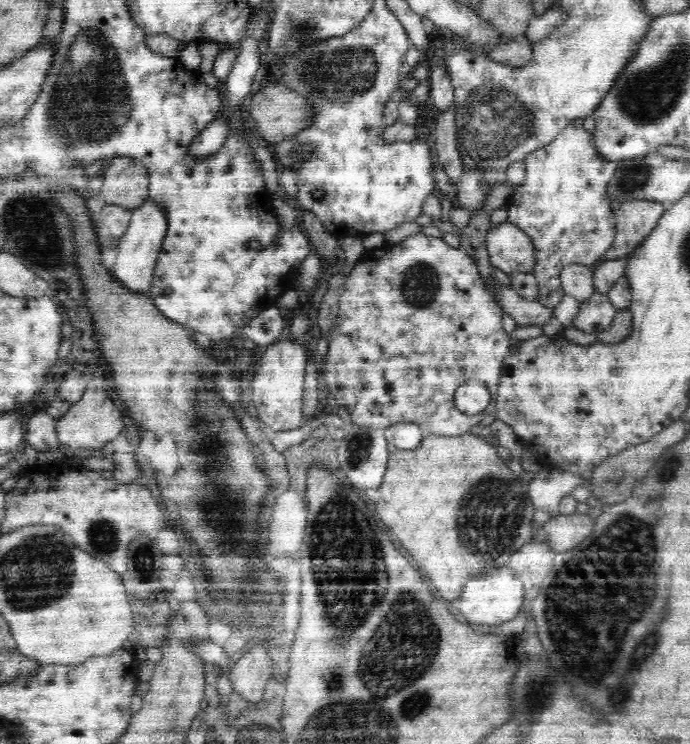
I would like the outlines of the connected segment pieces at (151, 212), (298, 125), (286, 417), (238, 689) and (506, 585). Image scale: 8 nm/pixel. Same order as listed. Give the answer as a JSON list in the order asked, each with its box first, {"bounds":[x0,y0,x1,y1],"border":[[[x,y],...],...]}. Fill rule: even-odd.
[{"bounds":[110,198,168,294],"border":[[[148,198],[138,208],[133,209],[130,224],[128,224],[126,232],[119,238],[117,257],[110,270],[130,291],[148,294],[162,242],[166,238],[166,230],[168,230],[166,211],[152,199]]]},{"bounds":[244,83,315,144],"border":[[[277,83],[268,84],[263,90],[252,95],[252,102],[244,111],[250,114],[250,120],[254,120],[258,134],[270,144],[279,143],[300,134],[314,122],[315,115],[305,98]]]},{"bounds":[252,338,307,433],"border":[[[289,338],[269,345],[259,360],[261,367],[252,378],[252,411],[259,416],[260,423],[268,433],[282,432],[282,430],[294,430],[306,424],[302,414],[303,386],[305,377],[305,364],[307,363],[307,338],[290,340]]]},{"bounds":[228,645,272,707],"border":[[[260,645],[247,653],[241,652],[228,672],[233,691],[248,700],[249,707],[256,707],[264,700],[264,687],[272,674],[272,661],[267,650]]]},{"bounds":[452,567,525,624],"border":[[[508,567],[491,570],[486,574],[476,574],[474,578],[466,581],[460,594],[460,602],[452,602],[454,608],[470,622],[470,624],[496,624],[512,620],[520,606],[525,592],[522,581],[516,578],[514,571]]]}]

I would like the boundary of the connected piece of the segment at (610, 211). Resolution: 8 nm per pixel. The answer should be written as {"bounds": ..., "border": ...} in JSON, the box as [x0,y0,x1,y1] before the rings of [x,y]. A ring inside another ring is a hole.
{"bounds":[506,119,619,309],"border":[[[582,119],[570,122],[549,145],[526,156],[526,178],[522,186],[514,189],[506,203],[507,221],[522,229],[532,240],[537,262],[534,276],[539,282],[538,302],[544,306],[554,309],[561,301],[558,277],[562,268],[570,264],[595,267],[606,259],[606,252],[613,246],[616,236],[615,205],[610,202],[606,188],[618,164],[619,161],[607,161],[598,153],[593,136],[585,130]]]}

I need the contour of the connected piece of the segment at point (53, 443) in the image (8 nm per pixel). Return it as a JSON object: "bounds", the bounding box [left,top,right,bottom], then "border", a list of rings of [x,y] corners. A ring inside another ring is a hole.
{"bounds":[24,411,58,451],"border":[[[47,411],[32,415],[26,424],[24,446],[30,445],[39,451],[53,450],[58,447],[56,425],[57,420]]]}

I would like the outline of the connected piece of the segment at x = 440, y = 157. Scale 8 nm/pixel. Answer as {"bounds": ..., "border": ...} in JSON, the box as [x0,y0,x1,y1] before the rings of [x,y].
{"bounds":[435,105,463,184],"border":[[[455,105],[440,113],[436,121],[435,161],[442,165],[444,172],[454,184],[459,181],[463,170],[463,162],[458,152]]]}

